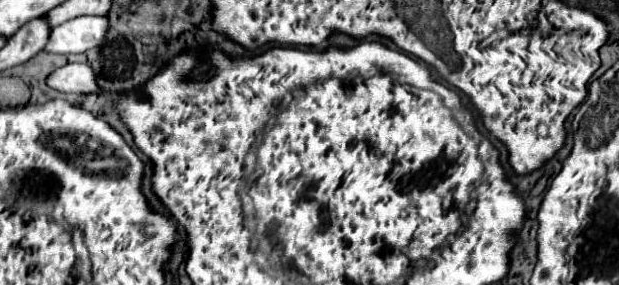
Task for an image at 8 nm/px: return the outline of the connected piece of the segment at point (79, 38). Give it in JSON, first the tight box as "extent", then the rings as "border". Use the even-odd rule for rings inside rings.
{"extent":[44,17,108,55],"border":[[[76,17],[52,29],[44,51],[60,55],[84,53],[88,49],[100,47],[104,43],[106,31],[108,31],[106,17]]]}

